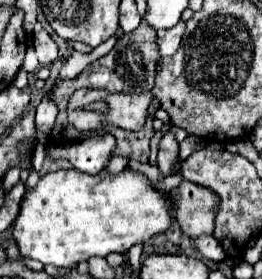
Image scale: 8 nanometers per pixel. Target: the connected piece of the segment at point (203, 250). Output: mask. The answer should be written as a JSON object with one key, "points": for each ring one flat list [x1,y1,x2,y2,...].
{"points":[[199,236,193,242,203,258,209,258,209,260,223,260,225,258,225,252,221,250,219,242,213,236]]}

